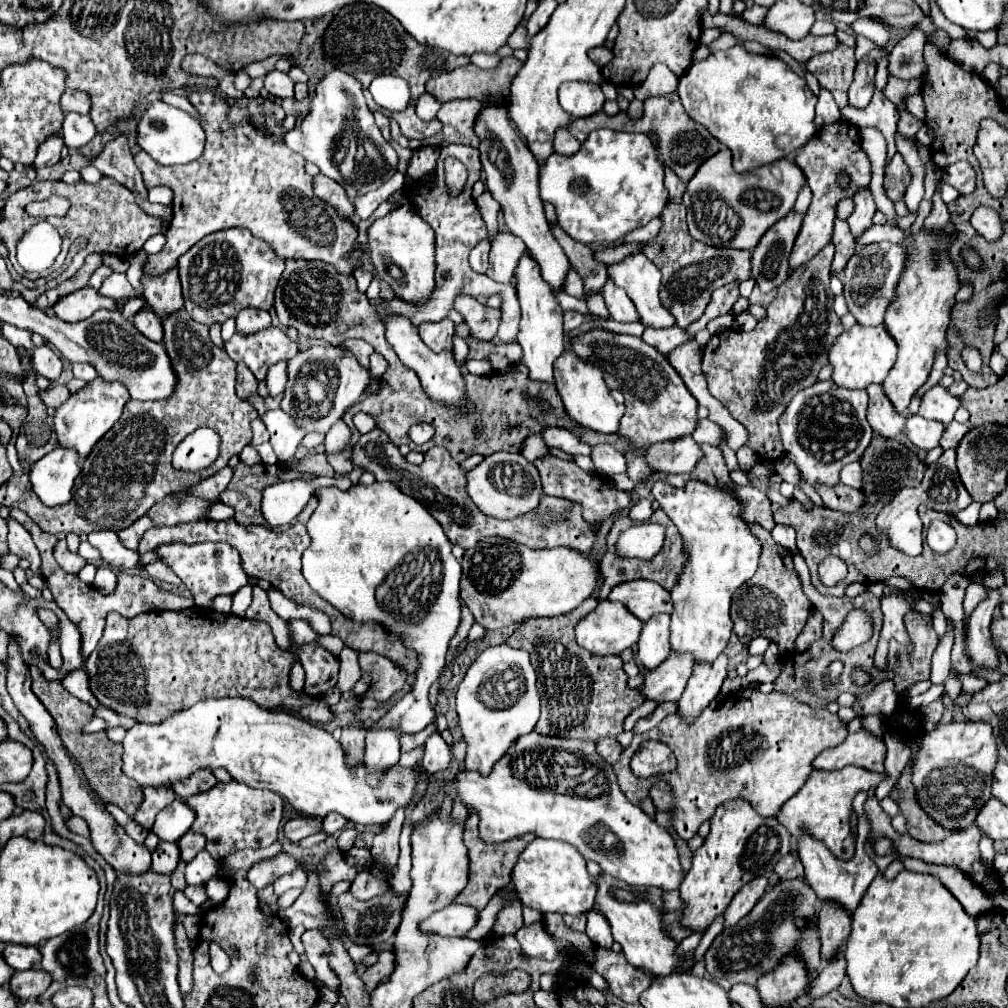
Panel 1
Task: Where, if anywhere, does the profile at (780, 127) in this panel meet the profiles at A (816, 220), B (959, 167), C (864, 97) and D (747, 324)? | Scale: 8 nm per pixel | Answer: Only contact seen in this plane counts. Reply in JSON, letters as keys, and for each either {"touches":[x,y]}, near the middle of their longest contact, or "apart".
{"A":{"touches":[804,145]},"B":"apart","C":"apart","D":"apart"}

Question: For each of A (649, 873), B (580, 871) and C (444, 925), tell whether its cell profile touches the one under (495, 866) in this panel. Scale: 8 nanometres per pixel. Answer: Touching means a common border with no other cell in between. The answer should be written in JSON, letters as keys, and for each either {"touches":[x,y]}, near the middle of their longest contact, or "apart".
{"A":{"touches":[502,841]},"B":{"touches":[519,855]},"C":{"touches":[467,905]}}

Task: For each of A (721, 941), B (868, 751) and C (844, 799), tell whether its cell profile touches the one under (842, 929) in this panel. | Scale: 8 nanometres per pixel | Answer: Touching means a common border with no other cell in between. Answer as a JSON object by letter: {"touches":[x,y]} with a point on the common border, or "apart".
{"A":{"touches":[819,943]},"B":"apart","C":"apart"}

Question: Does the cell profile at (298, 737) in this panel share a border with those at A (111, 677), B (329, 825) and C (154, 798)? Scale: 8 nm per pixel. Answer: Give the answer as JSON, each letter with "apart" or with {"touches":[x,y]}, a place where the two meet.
{"A":{"touches":[234,696]},"B":{"touches":[337,813]},"C":{"touches":[156,785]}}

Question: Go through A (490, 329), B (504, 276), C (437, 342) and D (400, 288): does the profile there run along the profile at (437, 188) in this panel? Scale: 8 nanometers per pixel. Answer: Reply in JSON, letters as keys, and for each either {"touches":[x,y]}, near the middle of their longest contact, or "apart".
{"A":{"touches":[464,296]},"B":{"touches":[498,281]},"C":{"touches":[431,321]},"D":{"touches":[434,260]}}

